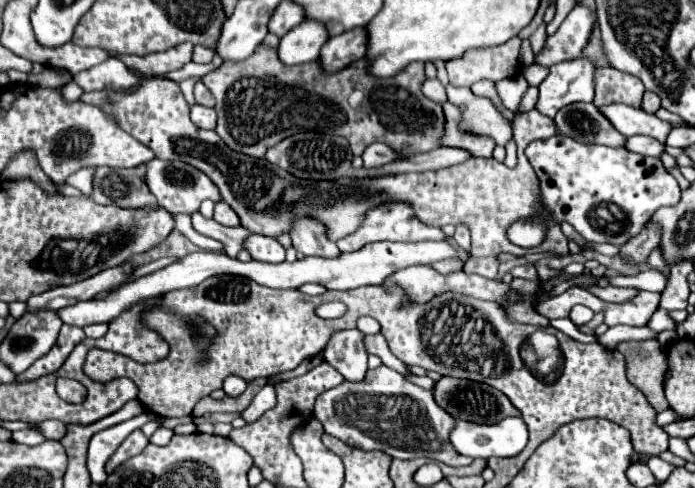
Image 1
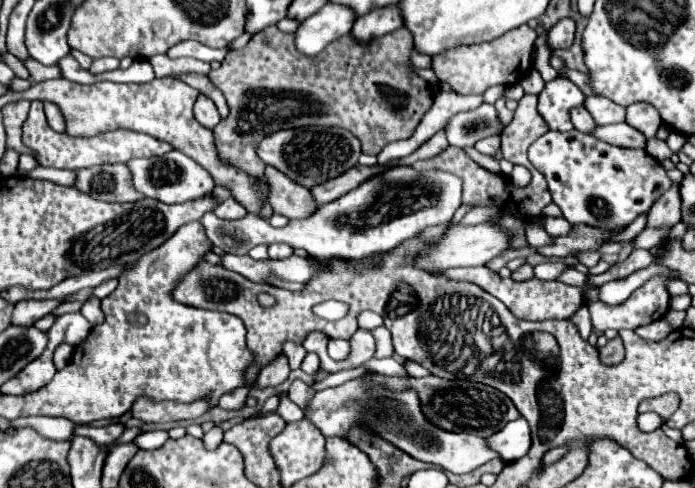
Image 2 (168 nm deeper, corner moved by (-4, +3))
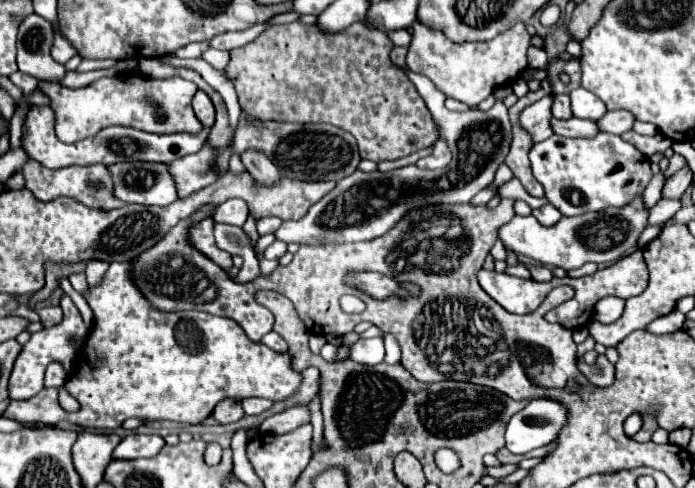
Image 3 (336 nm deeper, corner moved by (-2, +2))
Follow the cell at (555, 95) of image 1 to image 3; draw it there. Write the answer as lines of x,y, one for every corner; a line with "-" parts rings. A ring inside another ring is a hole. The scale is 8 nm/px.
546,95
544,99
526,107
520,115
520,123
532,135
534,143
544,141
546,137
554,135
552,123
550,123
552,121
552,101
554,101
554,95

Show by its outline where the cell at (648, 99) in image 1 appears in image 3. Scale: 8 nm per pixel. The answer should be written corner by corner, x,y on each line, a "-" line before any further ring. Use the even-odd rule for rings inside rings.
608,111
606,117
602,117
602,121
598,121
602,131
614,133
614,135
622,135
622,133
630,131
634,123
636,123
636,117
630,111

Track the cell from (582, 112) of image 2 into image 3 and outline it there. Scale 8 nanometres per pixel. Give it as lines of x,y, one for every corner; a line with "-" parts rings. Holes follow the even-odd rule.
554,95
554,105
552,105
552,115
556,119
572,119
572,109
570,109
570,97
568,95

